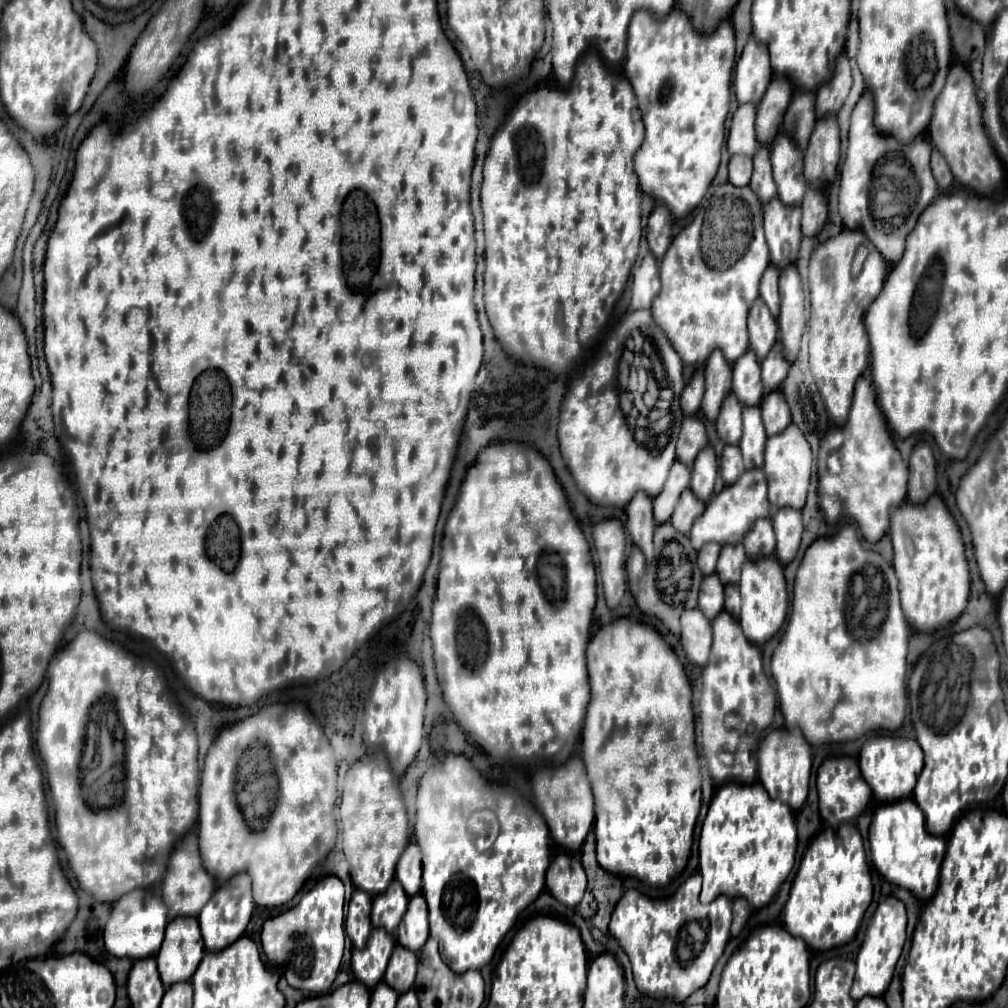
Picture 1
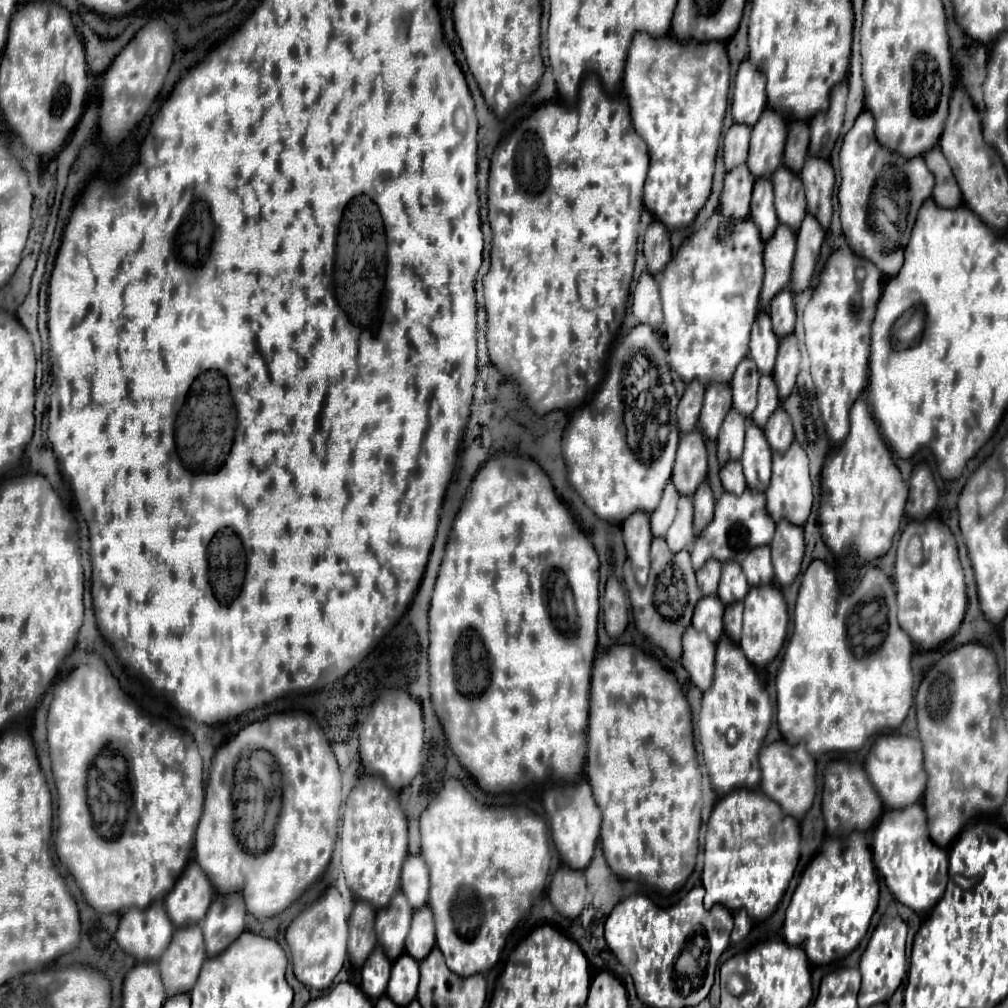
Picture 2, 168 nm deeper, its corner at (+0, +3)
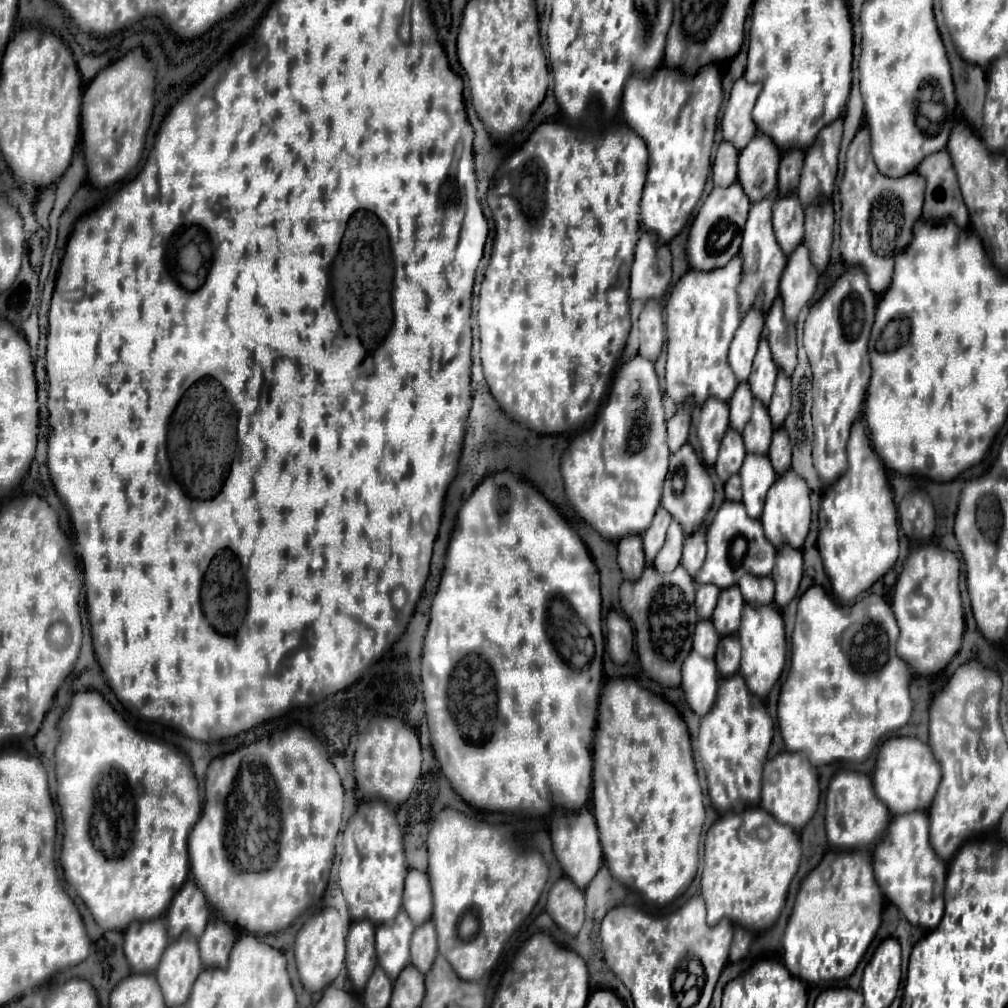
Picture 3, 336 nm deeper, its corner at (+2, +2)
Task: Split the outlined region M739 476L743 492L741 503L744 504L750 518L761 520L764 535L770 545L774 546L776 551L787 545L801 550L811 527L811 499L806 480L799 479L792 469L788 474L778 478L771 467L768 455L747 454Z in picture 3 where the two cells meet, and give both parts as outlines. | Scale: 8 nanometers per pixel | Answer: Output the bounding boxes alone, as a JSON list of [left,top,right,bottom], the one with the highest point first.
[[739,454,778,520],[761,469,811,551]]

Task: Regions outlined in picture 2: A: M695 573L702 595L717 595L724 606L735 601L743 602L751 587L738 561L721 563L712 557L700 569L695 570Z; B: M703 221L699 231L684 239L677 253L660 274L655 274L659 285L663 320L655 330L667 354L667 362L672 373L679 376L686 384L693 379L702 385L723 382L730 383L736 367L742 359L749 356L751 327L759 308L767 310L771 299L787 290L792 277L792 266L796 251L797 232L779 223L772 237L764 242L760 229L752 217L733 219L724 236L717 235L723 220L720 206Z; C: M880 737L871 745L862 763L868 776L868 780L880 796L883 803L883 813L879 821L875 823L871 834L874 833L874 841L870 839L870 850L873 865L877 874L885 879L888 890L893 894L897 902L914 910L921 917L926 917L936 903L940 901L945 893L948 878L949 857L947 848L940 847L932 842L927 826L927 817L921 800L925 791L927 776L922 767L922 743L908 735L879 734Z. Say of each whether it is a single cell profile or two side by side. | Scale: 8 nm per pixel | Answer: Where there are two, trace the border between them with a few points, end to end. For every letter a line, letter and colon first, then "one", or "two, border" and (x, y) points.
A: two, border (722, 563), (716, 587), (717, 594)
B: two, border (765, 242), (762, 254), (764, 274), (759, 292), (759, 307)
C: two, border (920, 802), (914, 802), (898, 809), (884, 809)

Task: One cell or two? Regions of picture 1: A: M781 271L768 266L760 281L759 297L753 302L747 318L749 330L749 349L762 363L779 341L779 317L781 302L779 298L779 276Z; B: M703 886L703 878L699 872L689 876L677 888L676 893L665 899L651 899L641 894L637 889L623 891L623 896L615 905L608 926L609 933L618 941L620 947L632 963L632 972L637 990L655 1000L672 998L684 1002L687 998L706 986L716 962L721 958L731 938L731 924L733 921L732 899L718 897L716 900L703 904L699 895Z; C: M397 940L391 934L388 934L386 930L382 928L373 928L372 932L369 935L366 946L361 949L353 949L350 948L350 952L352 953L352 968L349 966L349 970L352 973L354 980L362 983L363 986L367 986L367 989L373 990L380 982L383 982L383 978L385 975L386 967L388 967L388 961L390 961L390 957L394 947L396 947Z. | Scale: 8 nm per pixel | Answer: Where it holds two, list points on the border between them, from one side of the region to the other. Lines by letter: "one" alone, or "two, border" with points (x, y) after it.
A: two, border (760, 297), (768, 308), (769, 313), (776, 319)
B: one
C: one

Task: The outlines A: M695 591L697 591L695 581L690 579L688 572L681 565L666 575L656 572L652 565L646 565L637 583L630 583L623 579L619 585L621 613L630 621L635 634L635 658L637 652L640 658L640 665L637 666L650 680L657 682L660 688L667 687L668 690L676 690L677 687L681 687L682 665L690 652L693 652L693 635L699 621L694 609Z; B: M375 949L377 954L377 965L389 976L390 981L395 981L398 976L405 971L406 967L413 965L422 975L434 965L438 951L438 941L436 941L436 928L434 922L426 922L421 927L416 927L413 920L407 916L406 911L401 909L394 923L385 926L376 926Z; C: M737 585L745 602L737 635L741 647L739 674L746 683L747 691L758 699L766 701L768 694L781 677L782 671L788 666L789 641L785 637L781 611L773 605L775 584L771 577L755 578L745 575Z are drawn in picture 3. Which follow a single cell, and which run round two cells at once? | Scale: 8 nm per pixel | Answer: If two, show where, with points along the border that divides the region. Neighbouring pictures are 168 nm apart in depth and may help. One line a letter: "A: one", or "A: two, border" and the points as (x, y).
A: one
B: two, border (416, 927), (410, 938), (411, 964)
C: two, border (745, 604), (747, 603), (751, 606), (772, 604)

